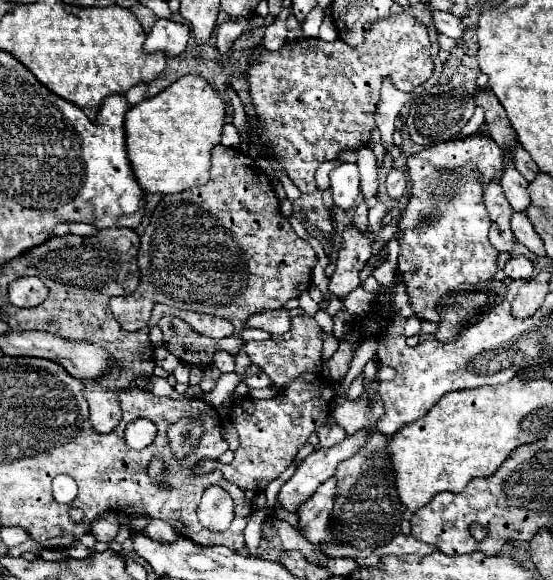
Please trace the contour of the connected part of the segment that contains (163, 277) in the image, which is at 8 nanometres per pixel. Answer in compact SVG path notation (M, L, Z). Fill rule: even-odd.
M217 144L211 152L211 164L211 180L207 184L199 188L189 188L175 196L167 194L161 198L141 236L137 258L141 278L137 290L131 296L113 298L109 302L113 316L129 332L145 328L151 316L151 306L157 302L229 320L235 326L235 332L229 338L207 338L207 344L187 344L185 352L177 352L177 358L181 358L181 362L199 368L205 368L213 362L215 350L237 354L239 346L243 344L241 332L245 328L245 318L261 310L283 308L287 300L299 298L303 290L309 290L311 272L317 264L315 250L305 240L301 240L291 228L289 220L281 216L279 198L273 190L271 180L249 154L241 152L239 148Z

